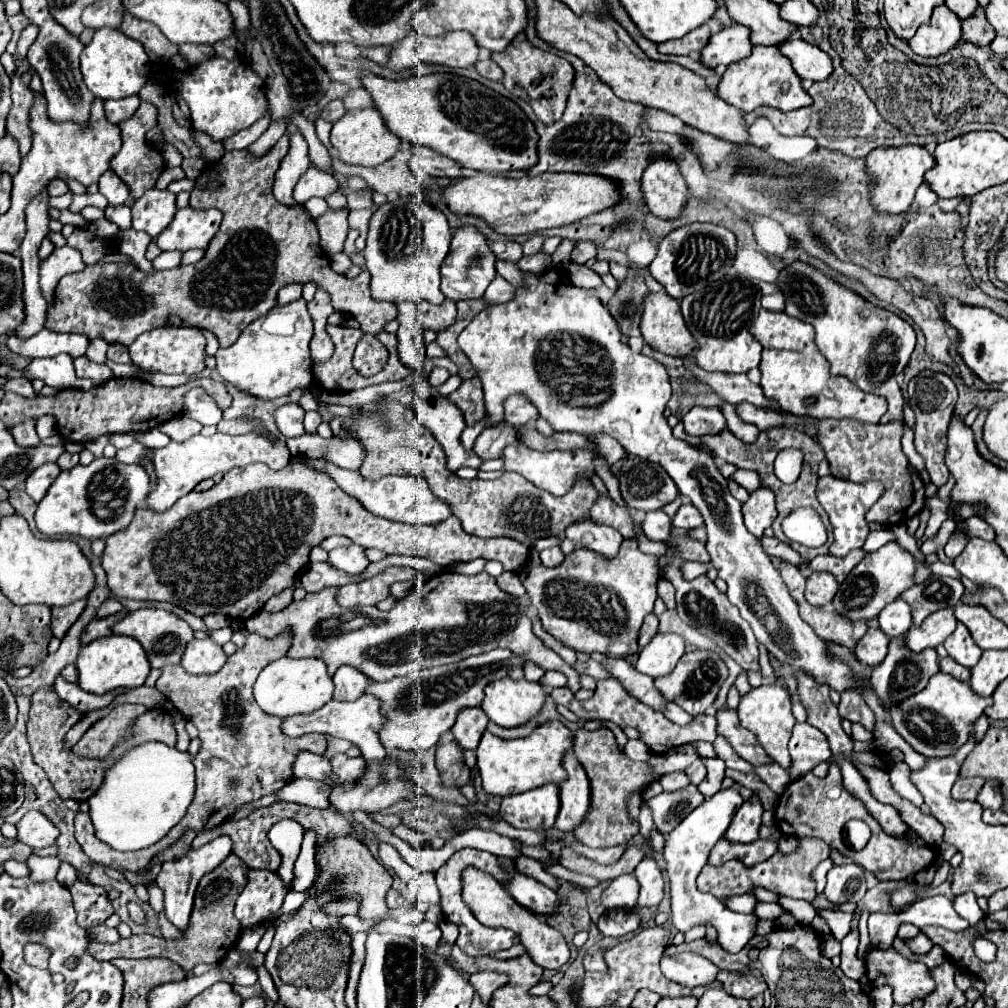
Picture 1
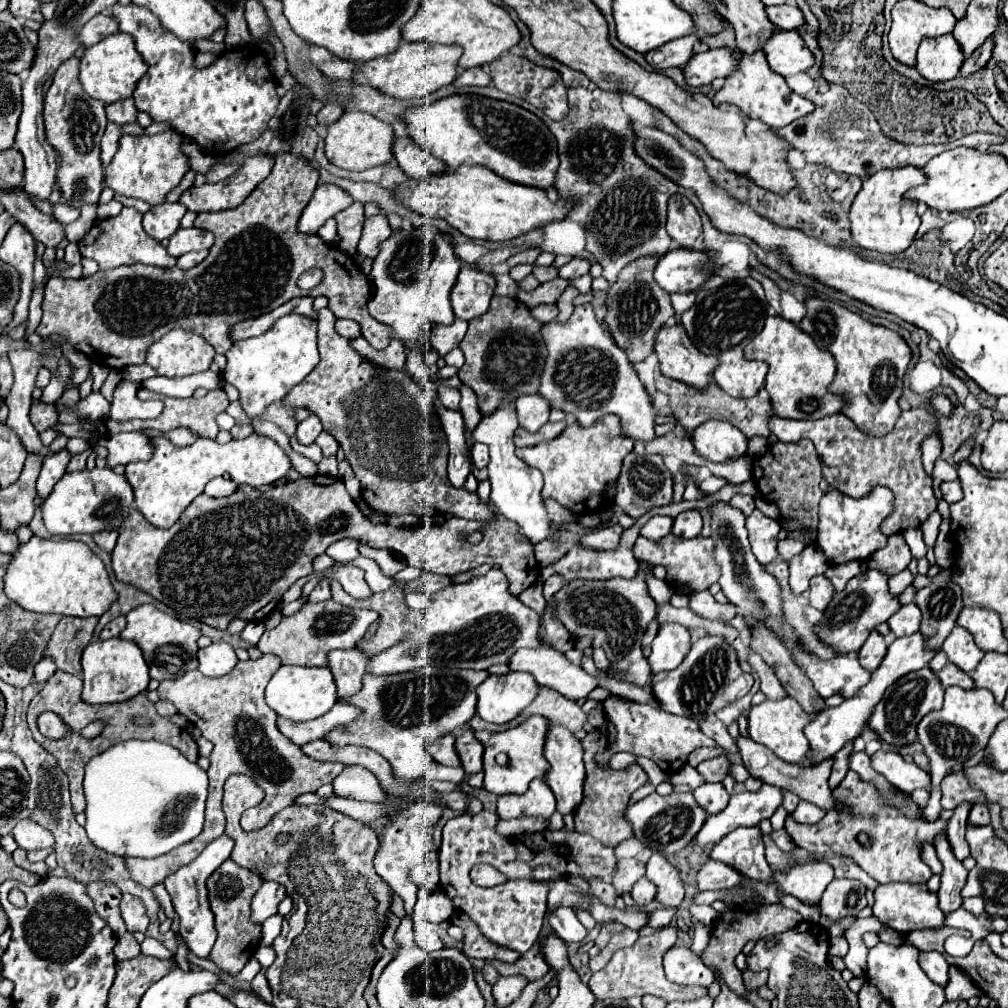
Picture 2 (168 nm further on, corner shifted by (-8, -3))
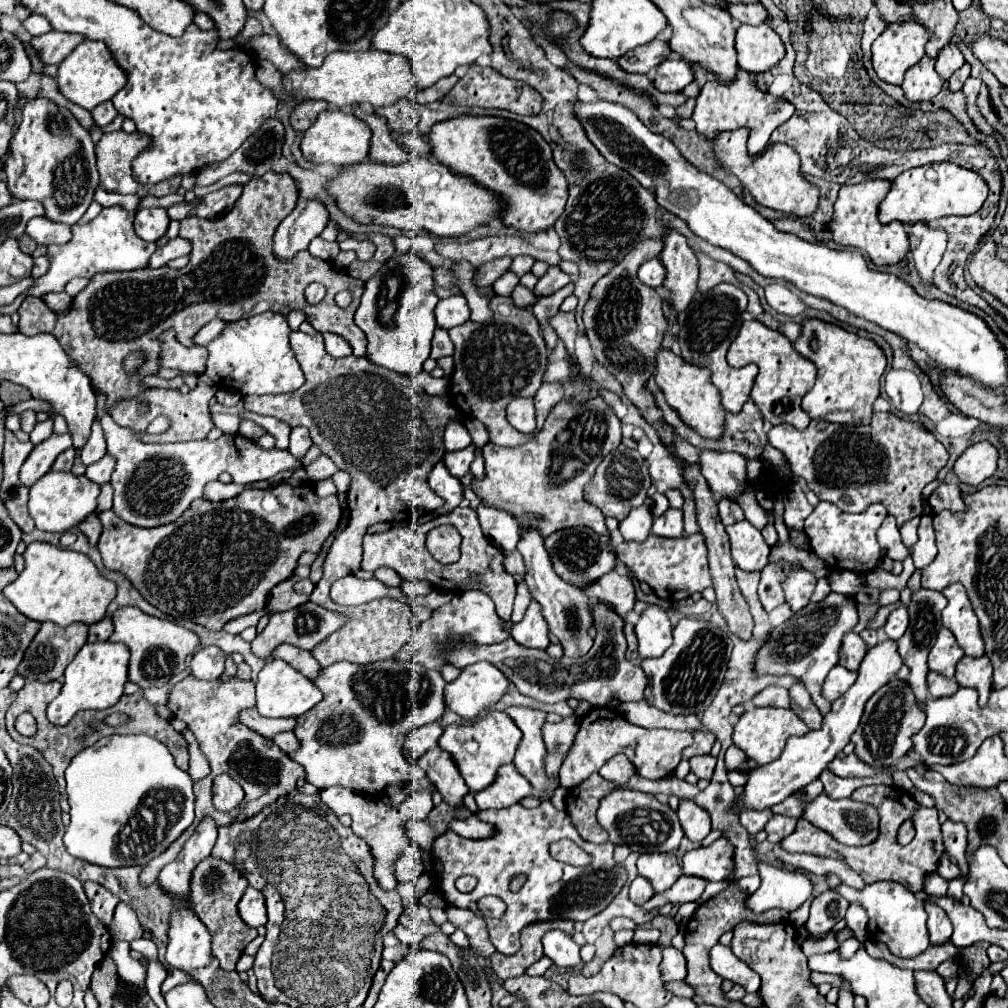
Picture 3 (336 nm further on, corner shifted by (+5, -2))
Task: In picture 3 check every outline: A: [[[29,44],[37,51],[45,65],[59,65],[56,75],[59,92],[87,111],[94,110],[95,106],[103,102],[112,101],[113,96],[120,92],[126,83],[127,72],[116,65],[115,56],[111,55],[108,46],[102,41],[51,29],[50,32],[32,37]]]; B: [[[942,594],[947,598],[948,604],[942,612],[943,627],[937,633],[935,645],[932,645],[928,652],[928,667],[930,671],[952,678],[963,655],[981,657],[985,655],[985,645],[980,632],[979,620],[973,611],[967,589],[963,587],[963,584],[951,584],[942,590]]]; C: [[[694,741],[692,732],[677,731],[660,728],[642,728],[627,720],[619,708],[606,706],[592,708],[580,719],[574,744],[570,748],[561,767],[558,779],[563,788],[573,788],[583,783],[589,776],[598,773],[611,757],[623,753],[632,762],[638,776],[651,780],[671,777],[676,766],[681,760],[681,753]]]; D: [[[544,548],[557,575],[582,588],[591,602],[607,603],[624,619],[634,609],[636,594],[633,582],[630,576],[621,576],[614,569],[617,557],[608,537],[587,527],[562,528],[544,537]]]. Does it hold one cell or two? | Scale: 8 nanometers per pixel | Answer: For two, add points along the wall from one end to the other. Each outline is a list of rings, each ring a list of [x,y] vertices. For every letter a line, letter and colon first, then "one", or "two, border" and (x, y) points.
A: two, border (85, 39), (71, 51), (59, 64)
B: two, border (943, 627), (946, 627), (953, 634), (956, 643), (964, 654)
C: one
D: two, border (613, 569), (606, 571), (592, 582), (581, 587)

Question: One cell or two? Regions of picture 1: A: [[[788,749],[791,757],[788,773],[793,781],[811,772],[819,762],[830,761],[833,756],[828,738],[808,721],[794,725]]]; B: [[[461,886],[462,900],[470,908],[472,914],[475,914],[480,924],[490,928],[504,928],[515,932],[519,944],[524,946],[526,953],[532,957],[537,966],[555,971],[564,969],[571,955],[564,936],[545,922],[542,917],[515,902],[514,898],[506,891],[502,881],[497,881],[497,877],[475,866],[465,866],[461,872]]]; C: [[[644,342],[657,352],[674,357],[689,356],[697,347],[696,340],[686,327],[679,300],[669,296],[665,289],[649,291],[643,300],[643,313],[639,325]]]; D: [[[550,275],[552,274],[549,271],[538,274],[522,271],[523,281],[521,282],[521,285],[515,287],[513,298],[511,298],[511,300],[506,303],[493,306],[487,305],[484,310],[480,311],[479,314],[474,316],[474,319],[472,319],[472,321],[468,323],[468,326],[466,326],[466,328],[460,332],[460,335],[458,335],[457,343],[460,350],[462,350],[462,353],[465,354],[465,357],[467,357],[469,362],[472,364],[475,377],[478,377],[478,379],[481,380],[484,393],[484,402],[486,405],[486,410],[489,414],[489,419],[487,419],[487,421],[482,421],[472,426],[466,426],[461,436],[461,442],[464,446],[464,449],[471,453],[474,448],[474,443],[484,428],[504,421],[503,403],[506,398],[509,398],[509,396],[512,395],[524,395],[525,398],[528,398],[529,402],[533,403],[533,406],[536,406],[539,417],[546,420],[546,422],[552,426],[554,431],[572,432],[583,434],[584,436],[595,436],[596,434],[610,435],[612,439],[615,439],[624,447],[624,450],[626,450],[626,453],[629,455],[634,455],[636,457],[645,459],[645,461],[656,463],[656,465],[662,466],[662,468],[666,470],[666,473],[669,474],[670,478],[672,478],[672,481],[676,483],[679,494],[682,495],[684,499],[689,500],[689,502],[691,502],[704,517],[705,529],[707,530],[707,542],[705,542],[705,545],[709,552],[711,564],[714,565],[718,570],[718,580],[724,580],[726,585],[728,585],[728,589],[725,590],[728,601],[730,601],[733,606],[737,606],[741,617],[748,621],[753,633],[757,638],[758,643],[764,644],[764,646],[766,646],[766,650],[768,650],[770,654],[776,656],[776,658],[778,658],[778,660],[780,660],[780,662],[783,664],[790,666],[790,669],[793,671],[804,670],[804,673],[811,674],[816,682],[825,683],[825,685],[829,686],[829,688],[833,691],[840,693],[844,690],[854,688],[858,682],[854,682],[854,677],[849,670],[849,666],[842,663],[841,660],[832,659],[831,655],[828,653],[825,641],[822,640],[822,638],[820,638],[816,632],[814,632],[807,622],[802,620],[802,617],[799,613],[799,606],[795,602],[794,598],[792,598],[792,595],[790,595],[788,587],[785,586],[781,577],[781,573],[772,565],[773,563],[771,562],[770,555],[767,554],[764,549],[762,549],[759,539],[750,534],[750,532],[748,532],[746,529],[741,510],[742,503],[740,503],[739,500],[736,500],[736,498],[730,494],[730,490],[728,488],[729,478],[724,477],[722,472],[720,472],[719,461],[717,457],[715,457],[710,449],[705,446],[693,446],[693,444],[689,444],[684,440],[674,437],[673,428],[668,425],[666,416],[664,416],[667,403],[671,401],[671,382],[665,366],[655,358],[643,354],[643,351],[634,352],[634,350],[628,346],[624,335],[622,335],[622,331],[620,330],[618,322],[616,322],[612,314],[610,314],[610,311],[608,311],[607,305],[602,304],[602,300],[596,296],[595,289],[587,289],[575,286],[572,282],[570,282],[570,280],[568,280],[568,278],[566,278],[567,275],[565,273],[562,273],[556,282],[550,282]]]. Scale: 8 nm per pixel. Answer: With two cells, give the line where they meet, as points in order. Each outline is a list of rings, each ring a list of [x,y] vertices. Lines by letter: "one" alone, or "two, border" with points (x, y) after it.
A: one
B: one
C: one
D: one

